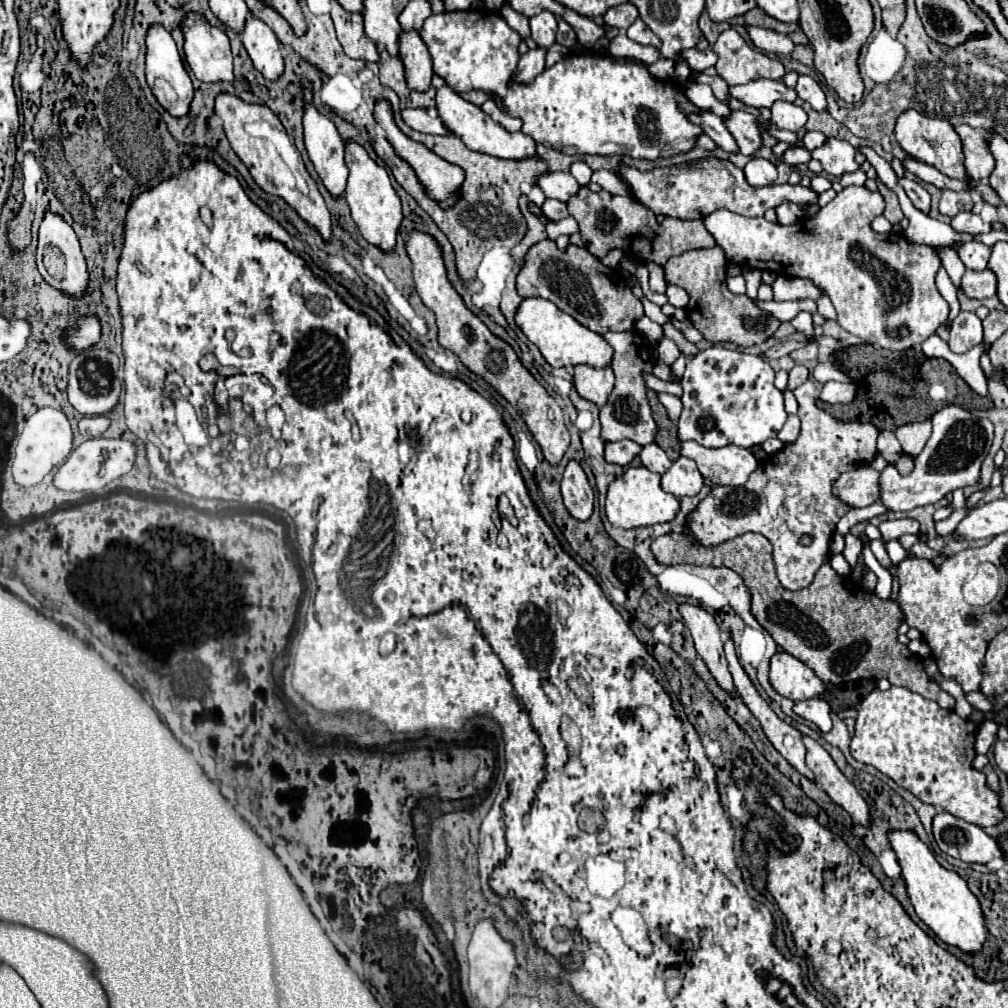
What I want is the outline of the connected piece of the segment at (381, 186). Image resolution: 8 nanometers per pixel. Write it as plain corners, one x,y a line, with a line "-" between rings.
354,142
346,144
346,164
350,168
350,178
346,184
346,202
352,210
352,218
360,230
360,234
366,238
366,242
380,248
384,254
392,254
404,216
402,216
400,198
394,192
386,170
382,166
378,166
366,154
366,150

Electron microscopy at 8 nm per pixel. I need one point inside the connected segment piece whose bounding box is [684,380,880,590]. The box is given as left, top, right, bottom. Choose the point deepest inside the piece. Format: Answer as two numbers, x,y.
790,493

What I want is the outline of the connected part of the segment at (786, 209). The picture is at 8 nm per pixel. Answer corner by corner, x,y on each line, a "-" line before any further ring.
790,202
778,206
776,208
776,216
778,216
778,224
794,224
794,222
798,222
798,220
804,218
800,206
790,204

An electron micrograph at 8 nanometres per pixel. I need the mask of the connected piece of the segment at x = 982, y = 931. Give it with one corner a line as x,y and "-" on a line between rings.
892,832
890,844
902,866
906,890
908,890
910,902
912,902
918,918
926,926
930,926
942,942
956,946
966,954
980,952
986,944
988,928
986,928
986,918
984,918
982,906
980,906
978,898
966,886
966,880
962,880
956,872
942,868
936,862
930,848
912,832

